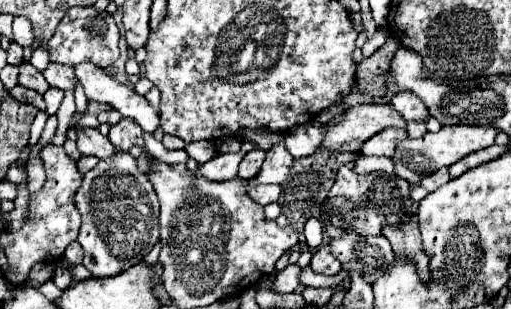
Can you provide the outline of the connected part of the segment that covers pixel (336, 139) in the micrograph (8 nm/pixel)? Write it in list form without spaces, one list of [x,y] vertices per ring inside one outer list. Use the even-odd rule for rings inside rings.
[[[389,103],[347,107],[345,117],[329,125],[321,141],[321,149],[339,153],[359,153],[361,145],[389,127],[407,127],[405,119]]]

